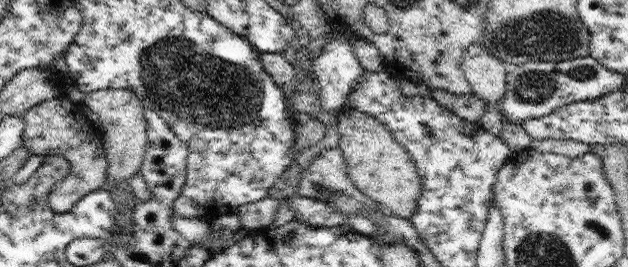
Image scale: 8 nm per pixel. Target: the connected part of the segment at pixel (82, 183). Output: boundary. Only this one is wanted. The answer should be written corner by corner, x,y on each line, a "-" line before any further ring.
66,96
45,100
24,113
23,145
31,155
62,155
70,163
70,173
66,179
56,185
48,195
48,202
55,213
68,213
77,202
89,192
104,188
107,180
108,159
100,146
105,138
100,127
89,125
88,116
82,111
82,105
72,103

